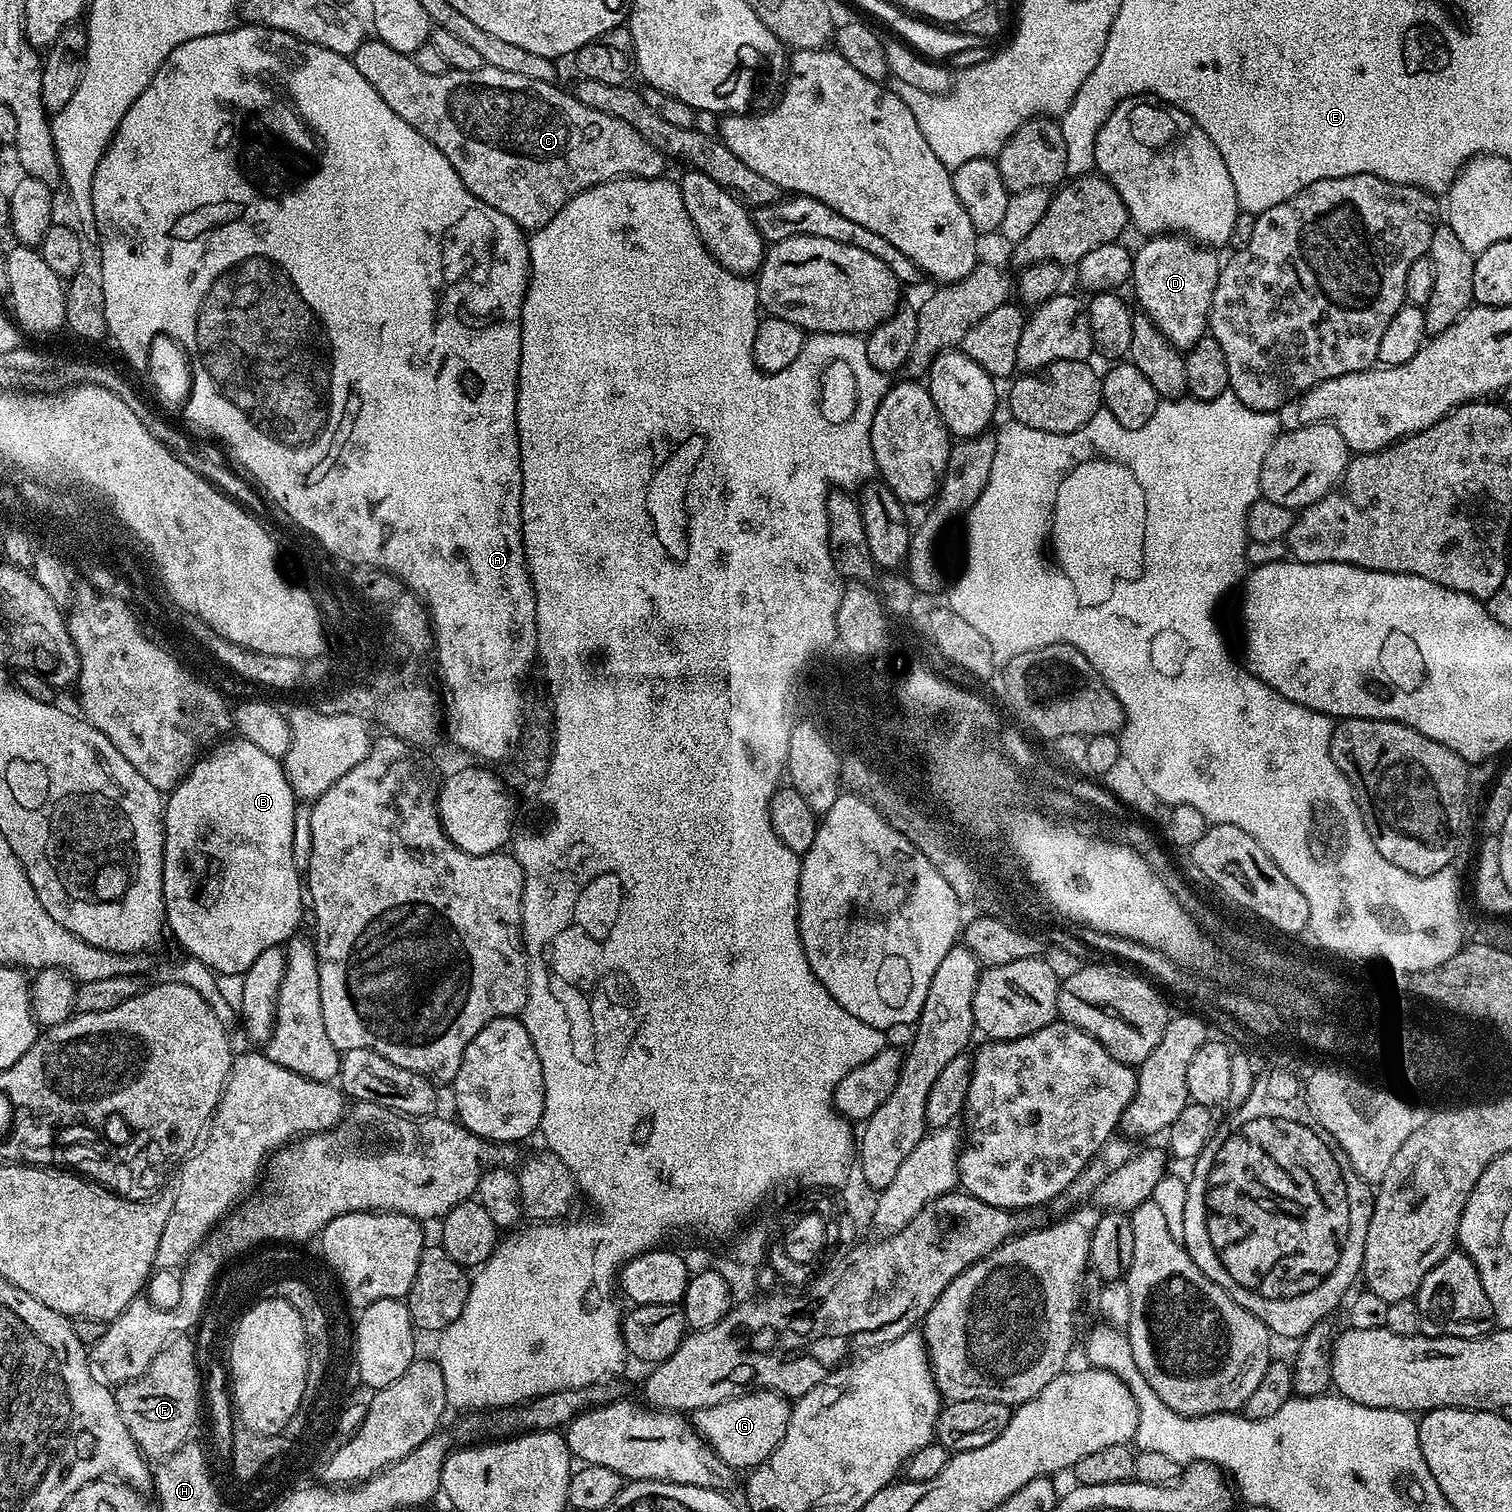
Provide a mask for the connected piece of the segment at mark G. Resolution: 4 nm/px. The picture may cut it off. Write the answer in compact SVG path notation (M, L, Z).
M753 1390L743 1396L733 1396L718 1406L706 1406L691 1413L690 1423L702 1439L708 1443L733 1470L757 1468L782 1442L786 1426L790 1422L792 1404L789 1397L776 1392Z

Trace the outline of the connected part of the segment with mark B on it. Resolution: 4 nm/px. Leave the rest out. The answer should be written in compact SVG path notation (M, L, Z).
M226 740L217 743L207 754L201 755L190 771L180 779L179 784L167 793L164 806L162 894L167 931L172 931L173 938L185 948L183 951L198 958L198 962L202 962L221 976L243 976L264 950L287 945L288 941L297 935L296 927L300 924L300 896L302 900L302 872L294 858L292 838L298 801L284 773L283 763L277 757L266 754L266 750L258 750L258 746L254 746L254 742L249 740Z

